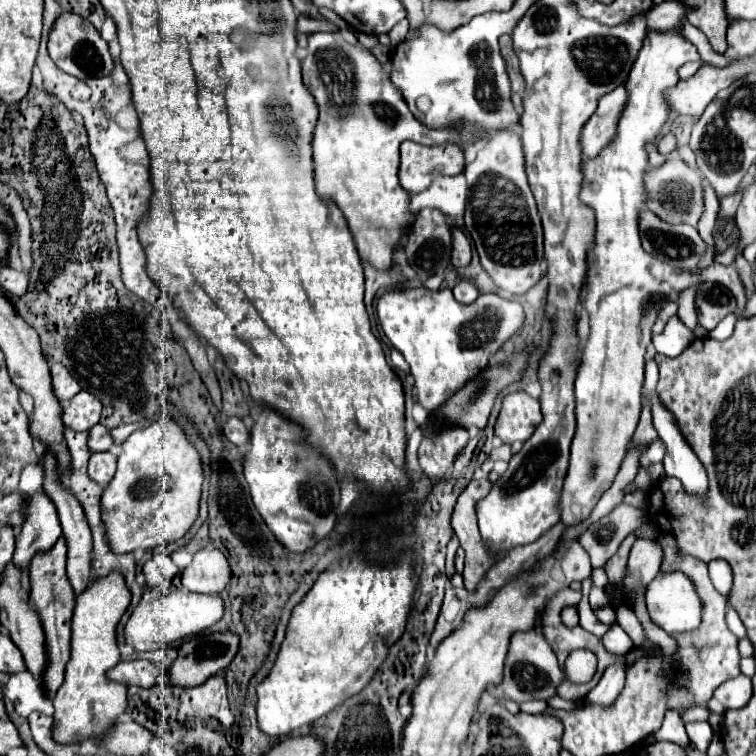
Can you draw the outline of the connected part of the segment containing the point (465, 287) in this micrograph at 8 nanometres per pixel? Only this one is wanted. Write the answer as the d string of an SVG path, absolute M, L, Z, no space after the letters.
M462 280L462 282L458 282L454 286L454 296L462 304L472 304L480 296L480 292L478 292L478 288L470 280Z

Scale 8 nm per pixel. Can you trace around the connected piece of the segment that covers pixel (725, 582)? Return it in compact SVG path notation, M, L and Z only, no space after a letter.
M712 560L708 564L708 570L710 570L710 580L712 580L714 588L722 596L728 596L732 590L732 568L730 568L730 564L724 560Z

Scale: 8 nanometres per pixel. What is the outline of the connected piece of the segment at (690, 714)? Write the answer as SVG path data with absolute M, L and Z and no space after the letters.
M696 706L696 708L684 710L680 716L682 716L682 722L686 724L686 722L696 722L696 720L708 720L708 714L710 714L710 710Z

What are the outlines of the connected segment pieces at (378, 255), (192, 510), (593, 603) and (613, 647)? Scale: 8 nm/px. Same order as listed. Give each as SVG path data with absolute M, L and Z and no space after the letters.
M310 36L308 58L304 58L302 62L302 76L320 108L312 144L316 162L316 190L320 194L320 200L330 200L342 210L362 262L378 270L390 270L394 264L394 250L414 222L414 212L410 210L410 194L402 190L398 182L400 144L404 140L416 140L418 144L436 146L448 140L460 144L460 140L456 140L450 130L432 130L418 122L408 110L400 90L392 86L378 60L368 50L346 44L346 40L342 40L340 36Z
M162 408L156 422L140 430L134 430L126 438L126 442L122 444L122 454L118 456L116 476L104 490L104 498L102 498L104 524L108 524L108 542L112 542L112 550L116 550L116 554L134 552L140 548L150 550L184 538L198 518L202 482L204 482L204 468L202 468L200 452L190 442L182 426L172 418L168 408Z
M592 587L589 594L589 604L592 609L607 605L605 590Z
M614 624L612 630L602 638L604 646L608 652L622 652L622 654L628 654L630 650L634 650L634 642L630 640L630 636L618 626Z

